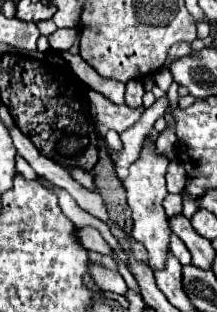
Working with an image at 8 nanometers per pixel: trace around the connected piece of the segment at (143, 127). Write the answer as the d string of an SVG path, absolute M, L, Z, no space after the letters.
M168 96L158 98L150 108L146 108L146 110L142 112L140 120L138 120L134 126L130 126L128 130L124 130L124 132L120 134L122 150L118 152L118 158L116 158L116 162L114 162L116 168L128 168L128 166L140 156L140 150L142 150L142 144L144 144L146 134L152 130L154 122L164 116L164 112L168 110L168 106L170 106Z

